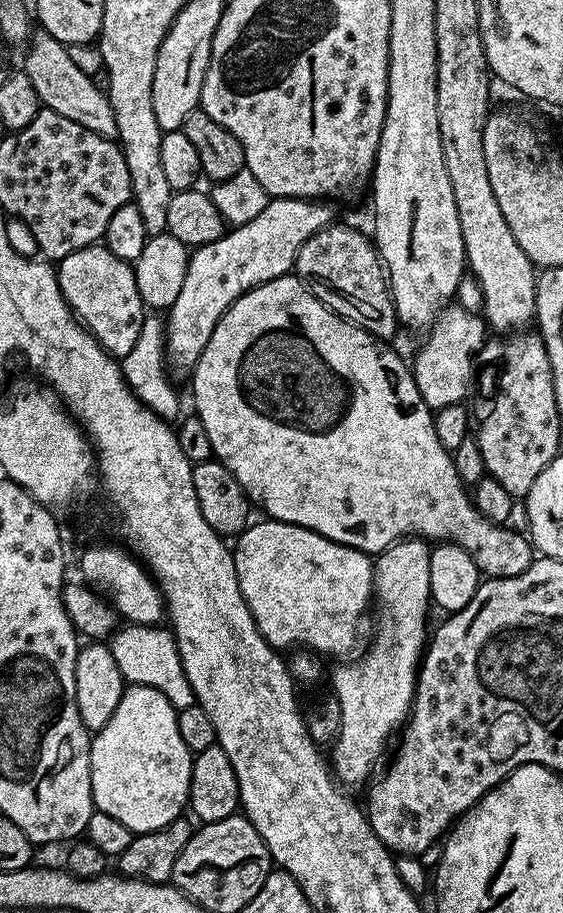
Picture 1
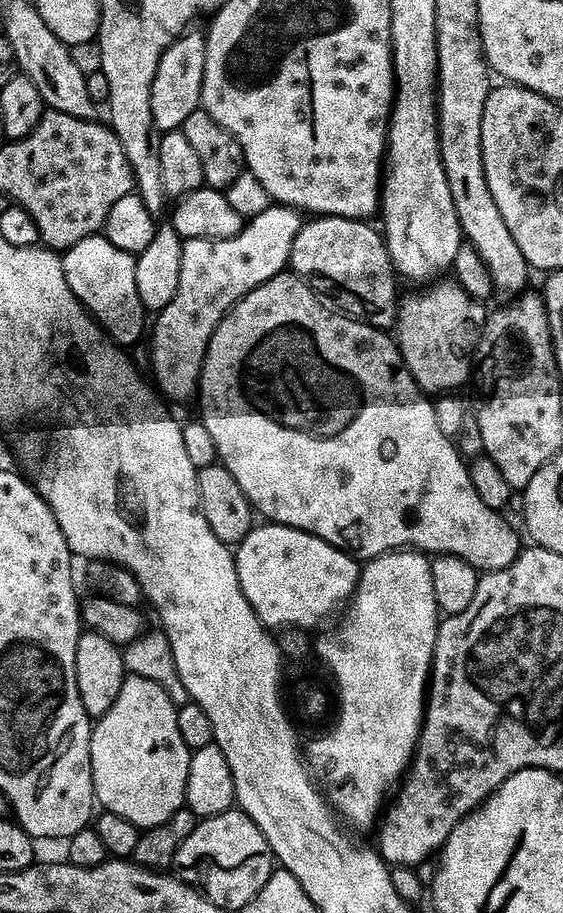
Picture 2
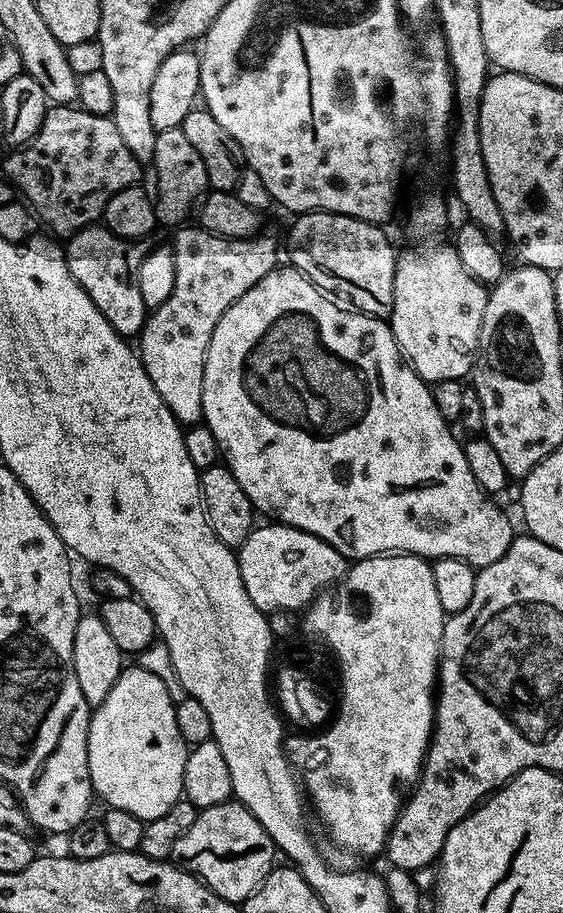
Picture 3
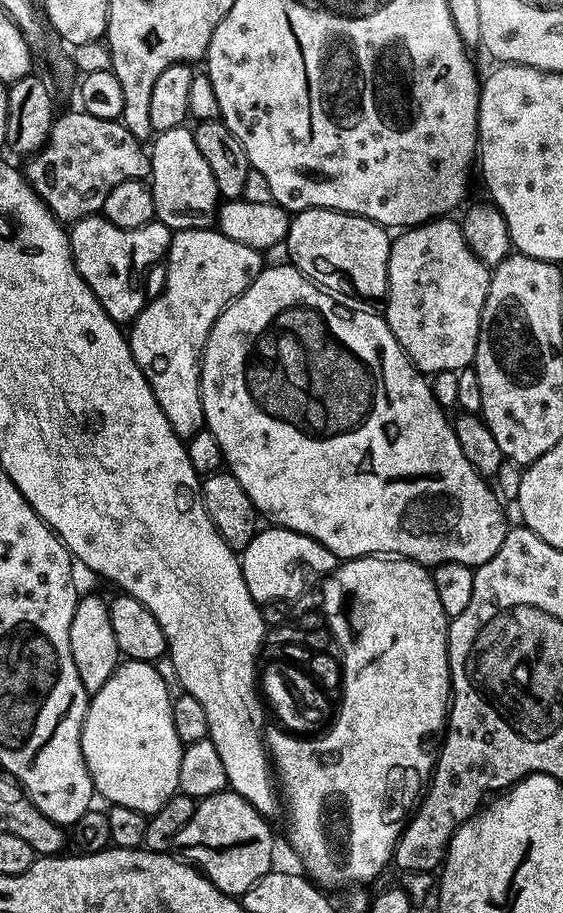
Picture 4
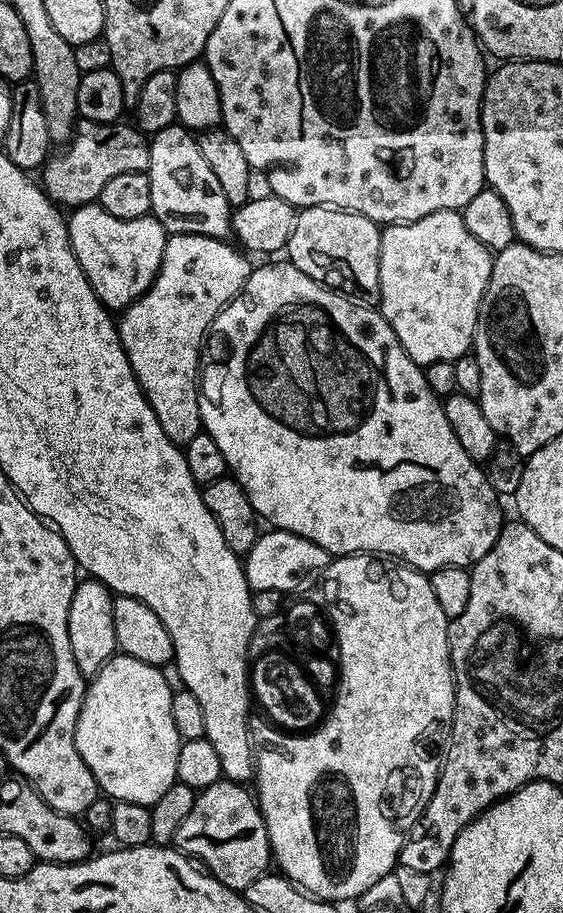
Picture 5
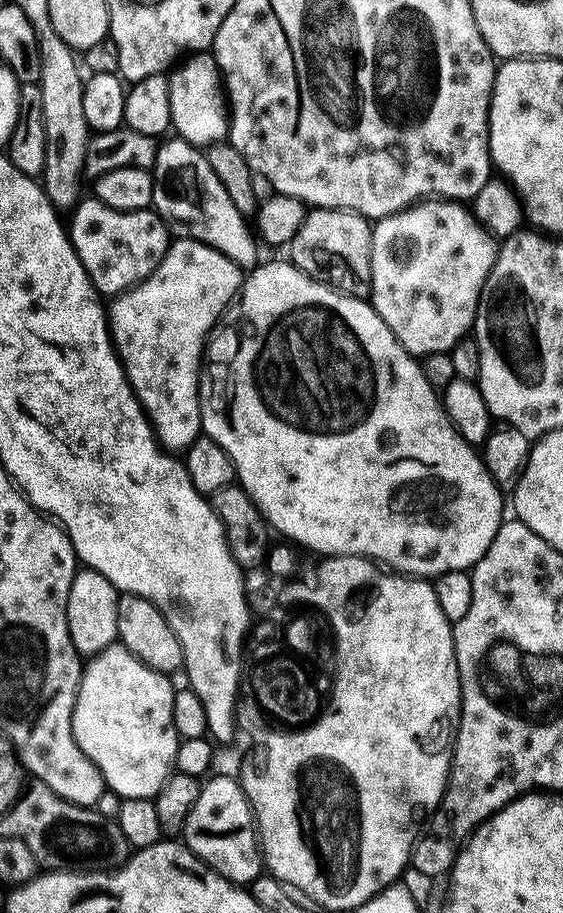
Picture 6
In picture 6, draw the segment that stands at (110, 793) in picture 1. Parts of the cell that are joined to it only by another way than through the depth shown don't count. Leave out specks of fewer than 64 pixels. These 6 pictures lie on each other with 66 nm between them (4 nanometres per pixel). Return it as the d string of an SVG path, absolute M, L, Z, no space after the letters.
M119 642L83 665L72 733L117 796L126 800L155 797L172 775L180 745L174 730L175 693L165 673L134 658Z

